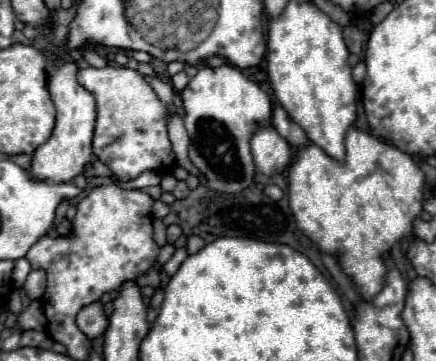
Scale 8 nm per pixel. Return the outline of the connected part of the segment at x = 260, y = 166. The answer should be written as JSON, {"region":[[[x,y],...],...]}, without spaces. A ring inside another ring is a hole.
{"region":[[[270,124],[256,126],[250,138],[250,148],[252,148],[256,170],[260,170],[266,176],[282,172],[292,158],[290,144]]]}

